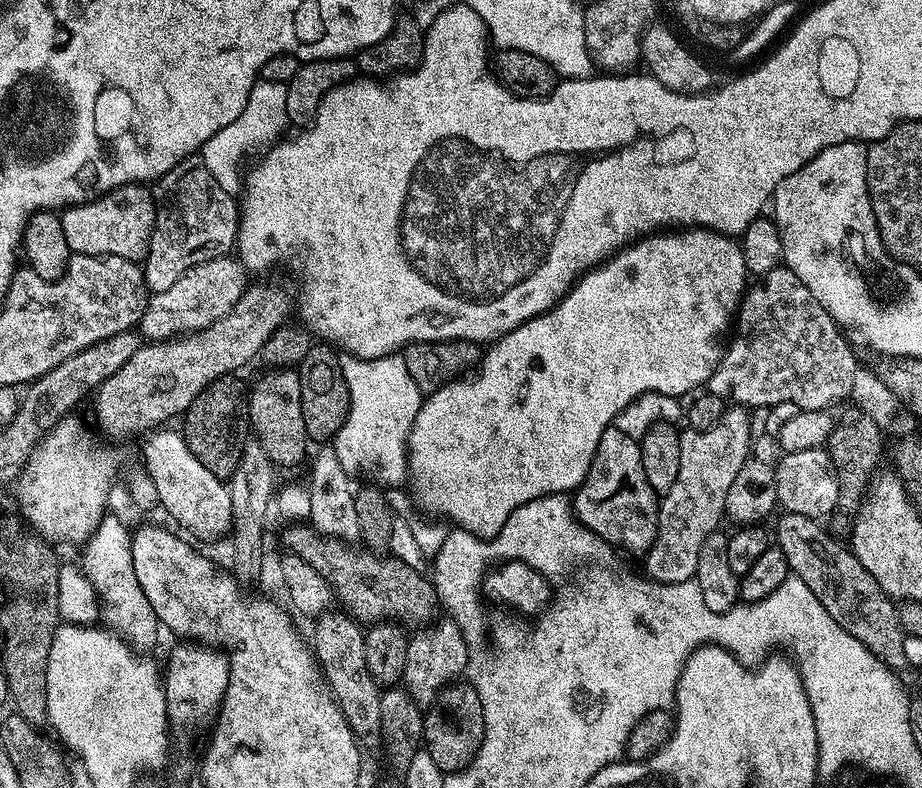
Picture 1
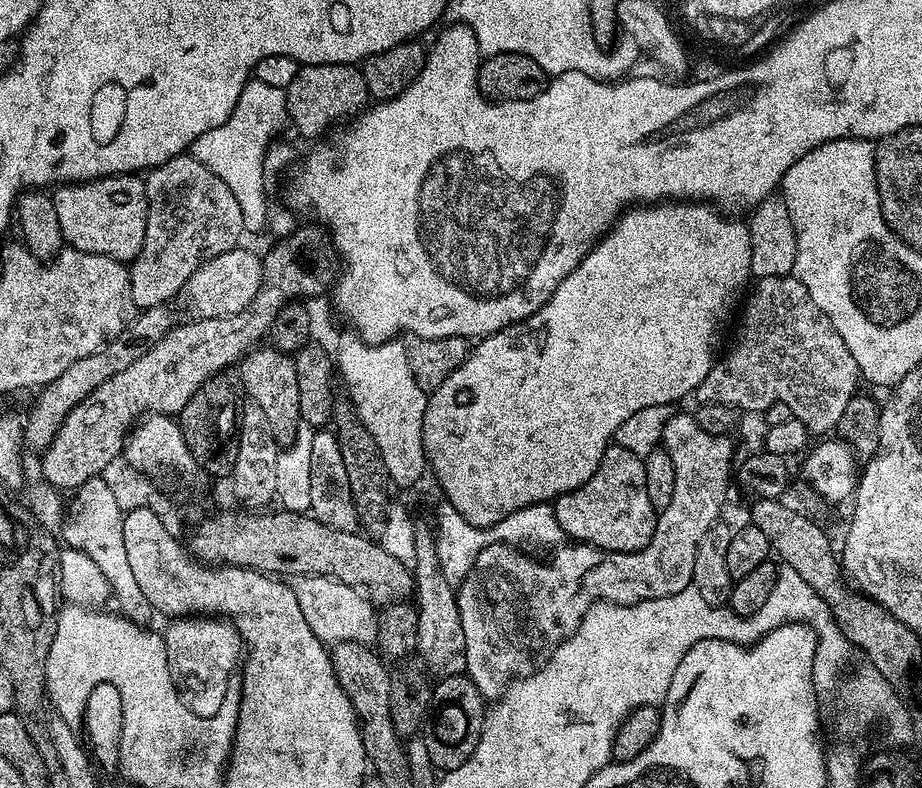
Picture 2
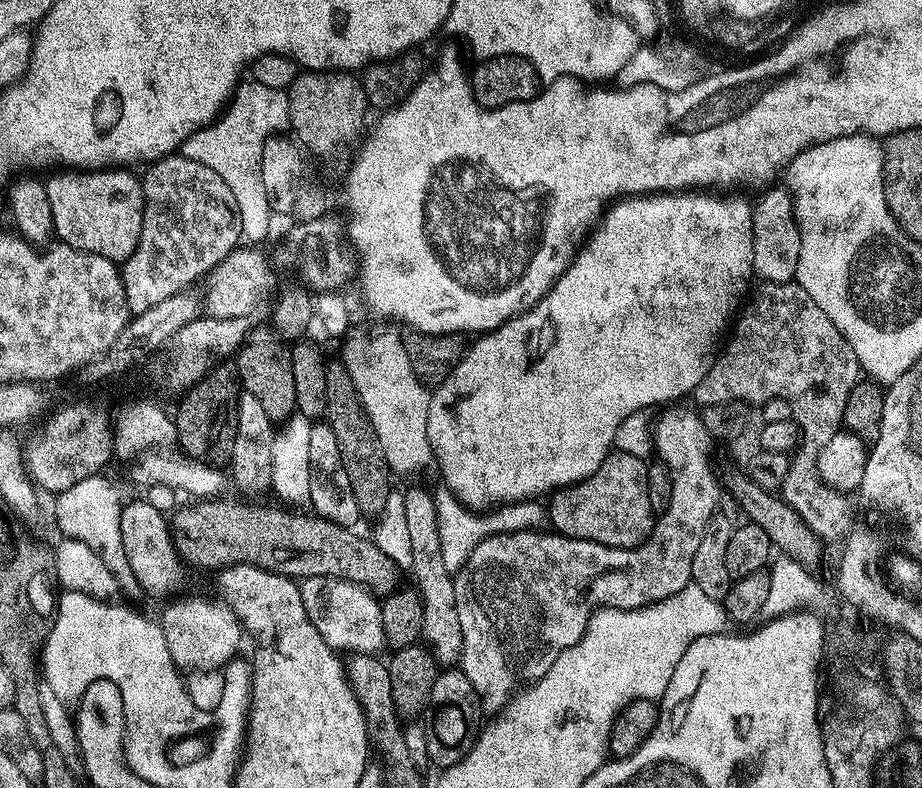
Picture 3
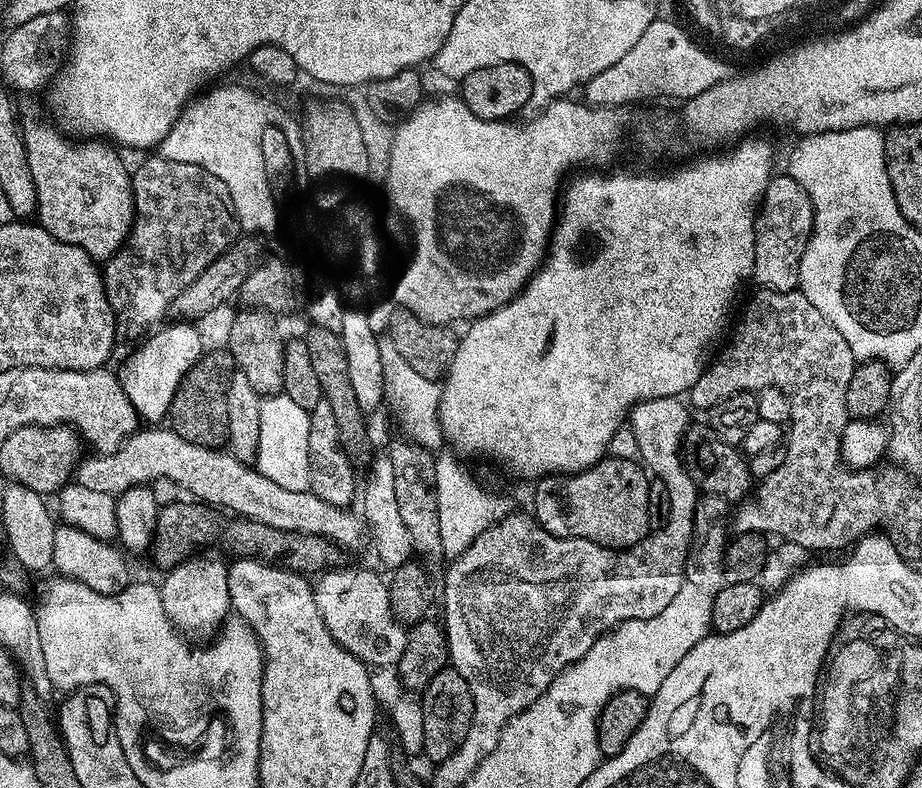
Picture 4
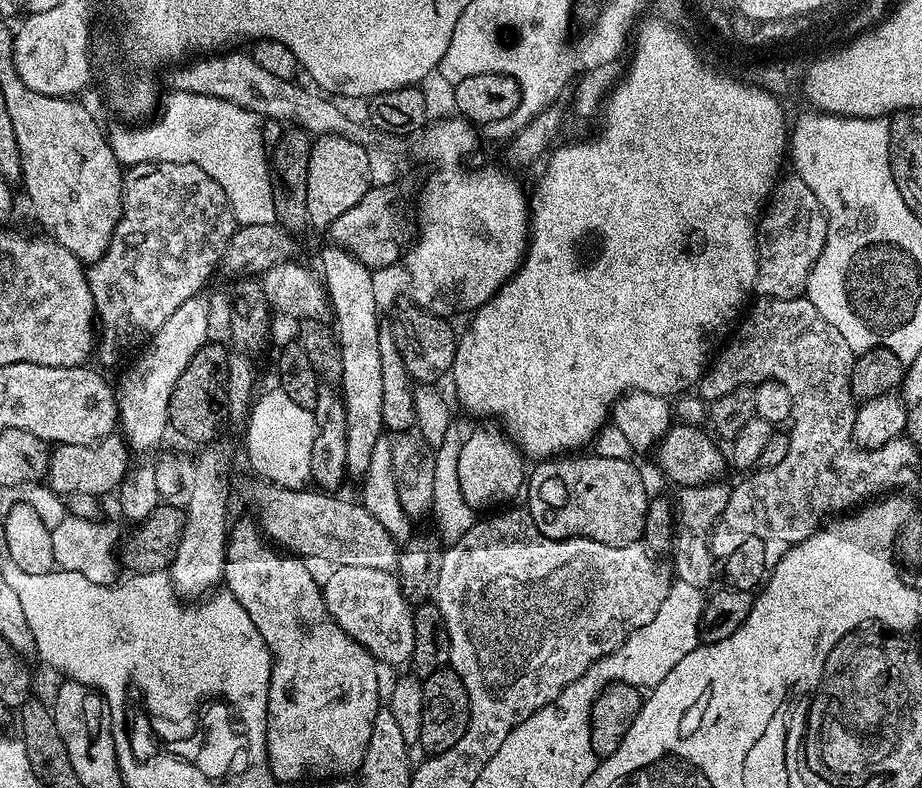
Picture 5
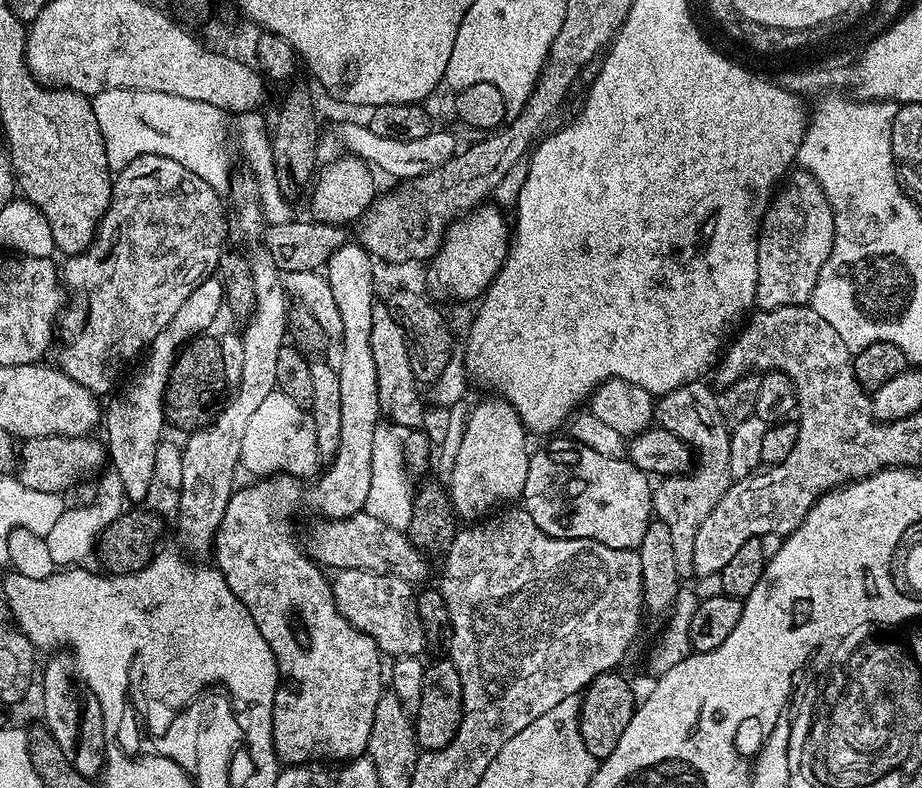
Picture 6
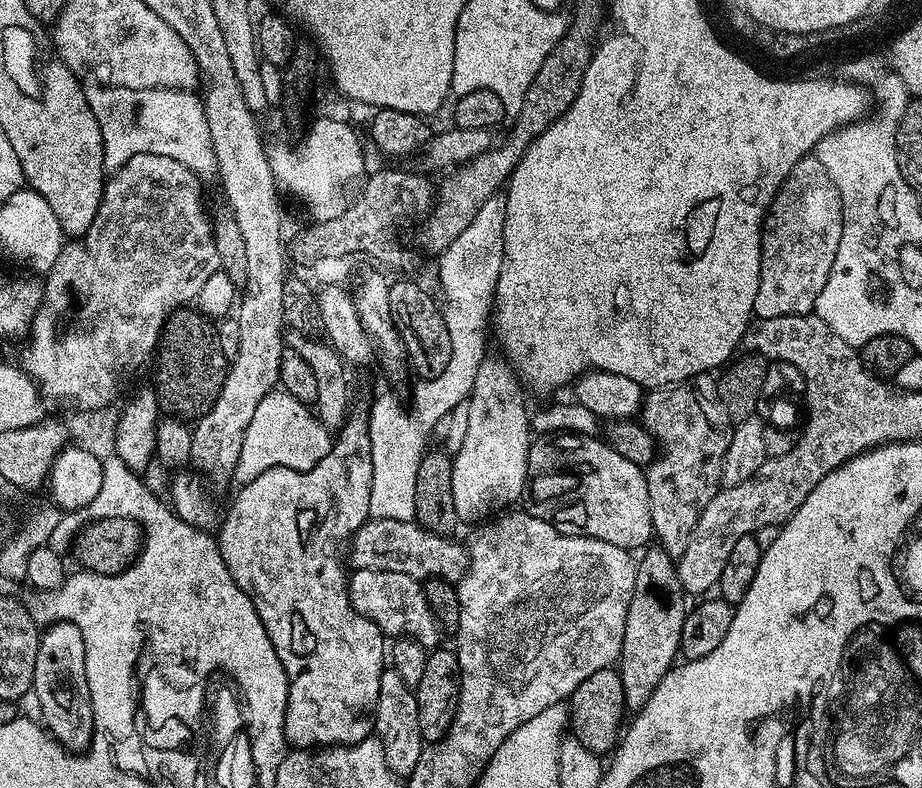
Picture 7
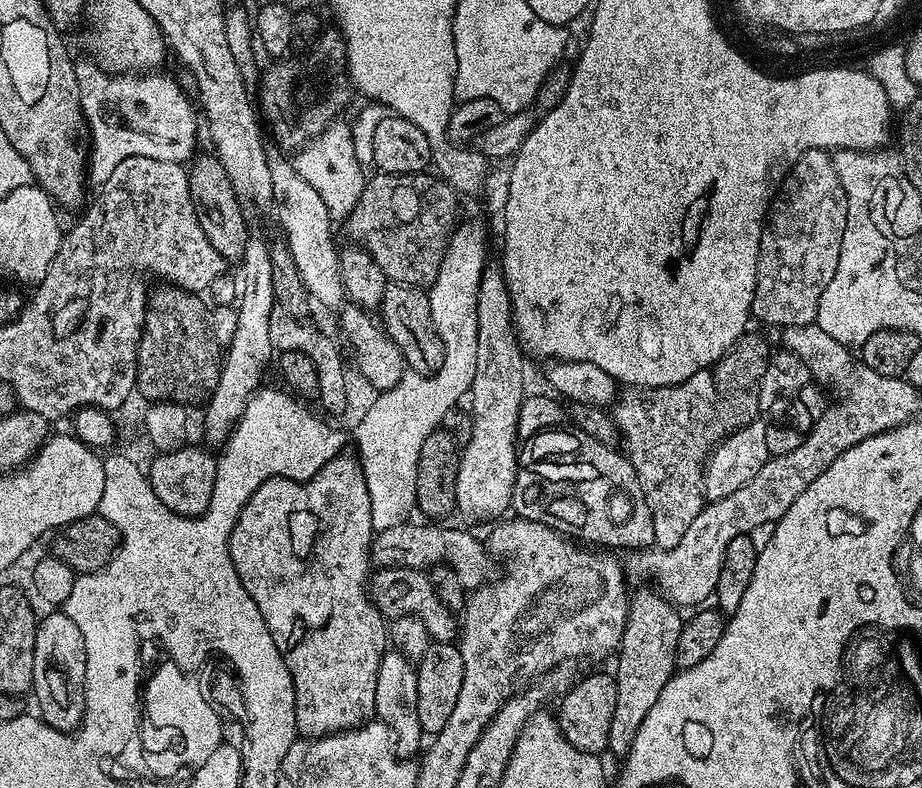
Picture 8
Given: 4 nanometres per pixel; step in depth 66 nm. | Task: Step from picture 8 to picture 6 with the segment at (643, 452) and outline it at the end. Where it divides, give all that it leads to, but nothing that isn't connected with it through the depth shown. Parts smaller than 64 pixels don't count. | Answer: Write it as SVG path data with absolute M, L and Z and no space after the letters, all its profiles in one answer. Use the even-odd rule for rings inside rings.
M699 379L688 385L678 386L674 390L663 393L654 404L655 423L684 440L696 455L695 467L683 475L661 479L652 490L652 510L655 519L666 522L666 526L670 526L674 562L678 562L678 570L684 578L693 575L694 538L698 535L698 526L706 522L710 510L714 510L714 506L722 502L722 494L726 494L726 490L730 490L730 486L734 483L730 470L730 438L732 437L730 424L724 419L722 410L714 406L709 407L708 416L703 412L704 404L711 405L714 400L714 392L711 392L704 383L703 379Z

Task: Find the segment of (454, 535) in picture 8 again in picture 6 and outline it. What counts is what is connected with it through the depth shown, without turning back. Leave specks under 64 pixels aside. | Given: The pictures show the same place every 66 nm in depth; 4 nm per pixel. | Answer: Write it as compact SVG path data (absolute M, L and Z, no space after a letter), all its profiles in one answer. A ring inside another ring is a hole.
M362 511L341 520L319 521L308 532L307 555L317 564L328 570L357 568L367 572L376 572L379 576L397 576L416 586L428 576L428 564L425 553L410 542L410 538L394 526L371 517L368 511Z

